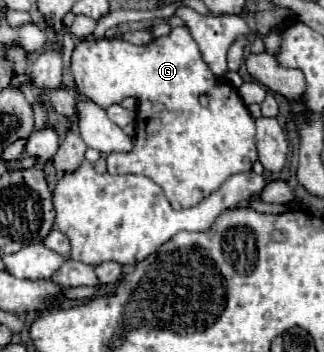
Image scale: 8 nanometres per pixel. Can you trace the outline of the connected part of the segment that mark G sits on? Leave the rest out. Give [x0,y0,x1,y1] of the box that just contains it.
[71,28,257,210]

